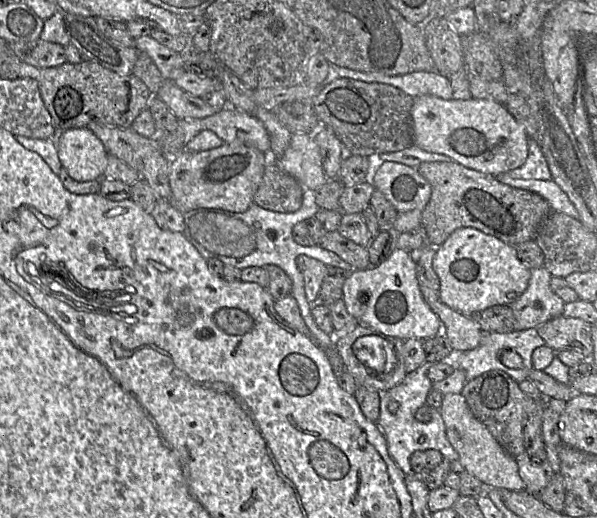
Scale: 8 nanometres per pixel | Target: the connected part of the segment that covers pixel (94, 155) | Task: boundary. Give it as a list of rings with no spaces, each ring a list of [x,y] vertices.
[[[89,128],[64,130],[48,139],[56,140],[59,160],[72,179],[85,182],[104,177],[108,153]]]

